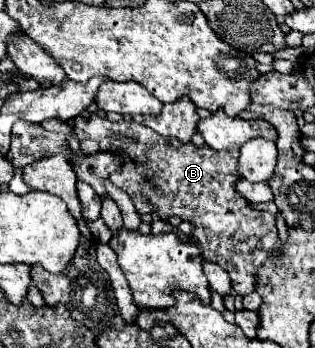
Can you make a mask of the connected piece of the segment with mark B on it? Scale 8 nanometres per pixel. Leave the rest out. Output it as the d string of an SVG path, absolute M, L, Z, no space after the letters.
M87 110L81 112L81 116L77 116L75 136L91 138L91 140L99 142L99 152L113 152L121 158L121 166L117 168L117 172L113 172L109 176L109 180L131 196L137 210L151 210L149 214L157 212L161 220L177 214L181 220L191 222L191 226L193 226L191 238L201 248L203 260L219 264L221 268L225 268L229 272L235 294L247 296L253 292L253 284L257 280L257 268L261 268L261 264L265 264L265 260L269 260L269 256L273 256L273 252L277 250L277 244L281 240L277 236L275 218L269 212L249 208L249 202L235 190L235 182L241 178L237 172L237 156L239 156L237 150L217 152L209 146L197 148L193 142L181 144L179 140L169 140L165 136L157 136L157 132L153 132L151 128L145 128L141 124L135 124L135 122L113 124L107 118L101 118L99 114L93 114Z

